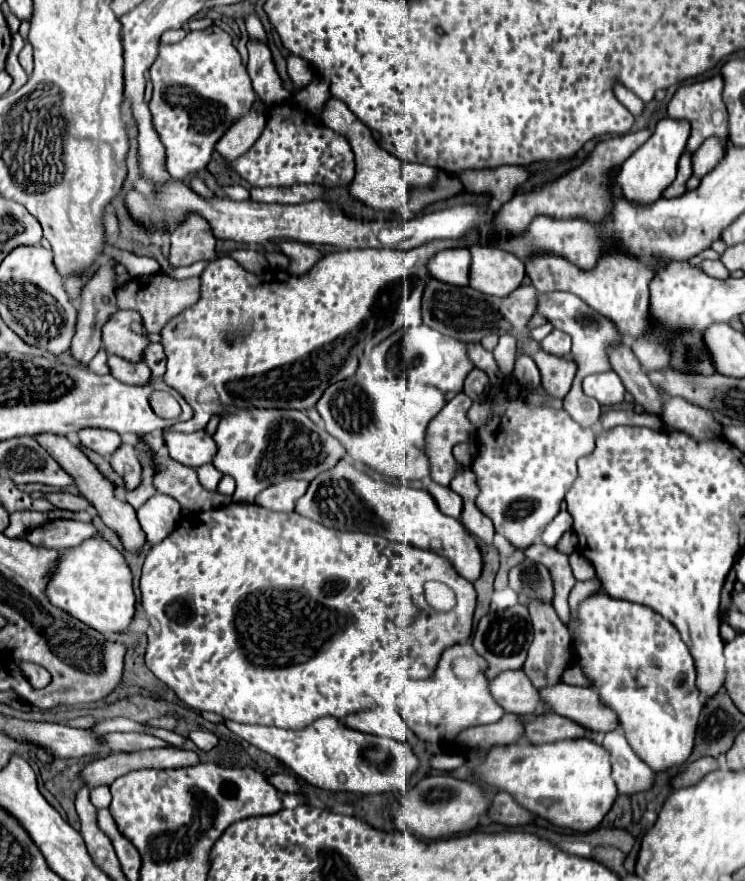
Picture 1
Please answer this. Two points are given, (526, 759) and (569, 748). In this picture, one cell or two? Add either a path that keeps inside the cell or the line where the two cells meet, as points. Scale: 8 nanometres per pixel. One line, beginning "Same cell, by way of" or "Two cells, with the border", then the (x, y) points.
Same cell, by way of (548, 759)

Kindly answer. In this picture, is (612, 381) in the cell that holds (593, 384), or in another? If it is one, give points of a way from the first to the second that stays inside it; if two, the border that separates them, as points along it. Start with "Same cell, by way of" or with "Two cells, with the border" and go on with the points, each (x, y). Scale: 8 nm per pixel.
Same cell, by way of (602, 384)

